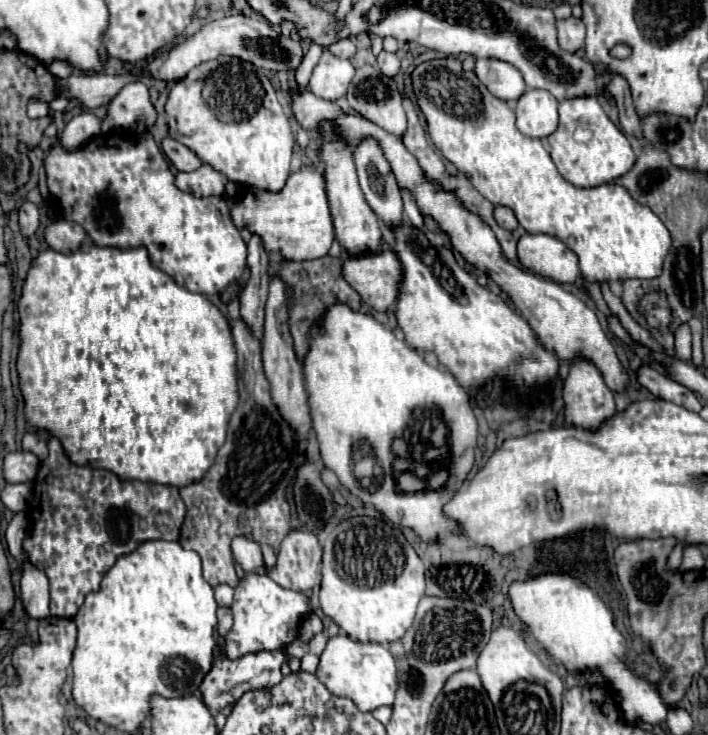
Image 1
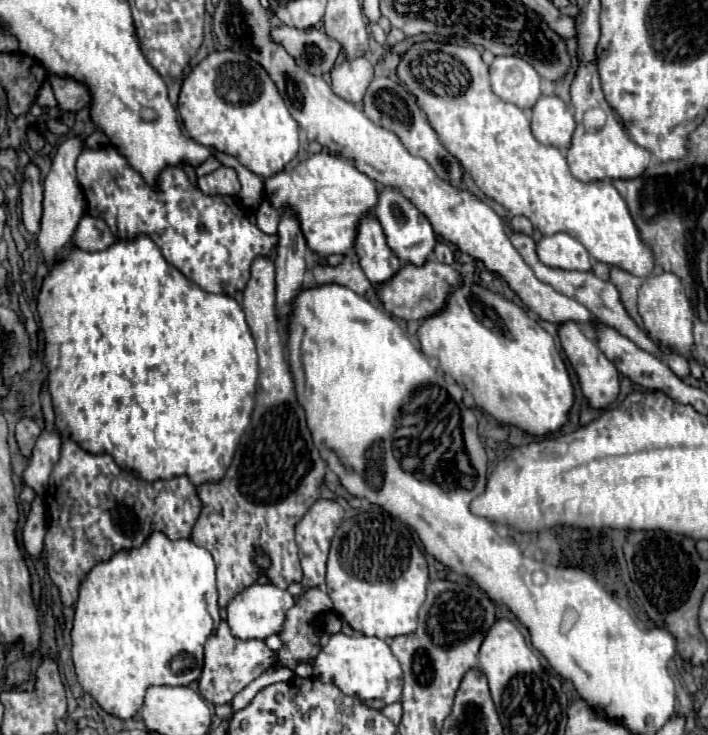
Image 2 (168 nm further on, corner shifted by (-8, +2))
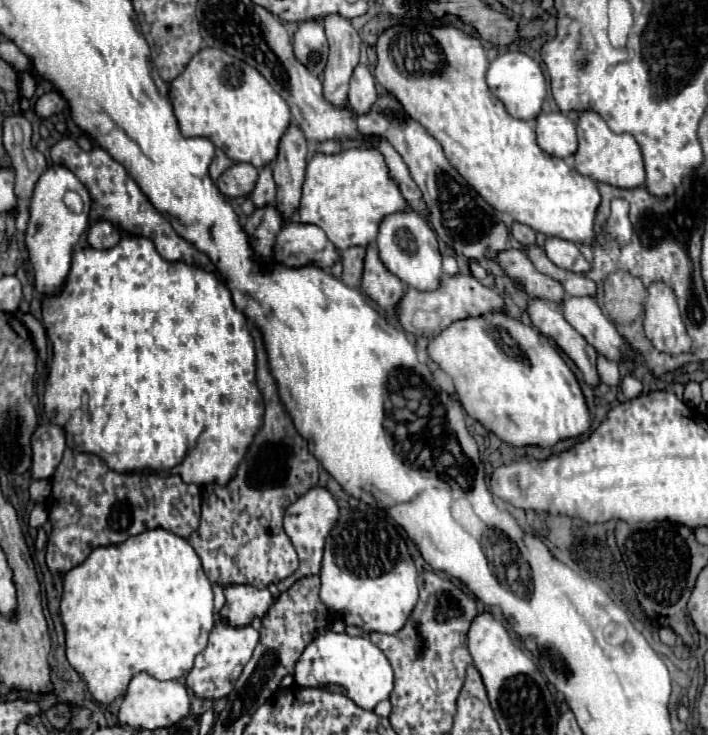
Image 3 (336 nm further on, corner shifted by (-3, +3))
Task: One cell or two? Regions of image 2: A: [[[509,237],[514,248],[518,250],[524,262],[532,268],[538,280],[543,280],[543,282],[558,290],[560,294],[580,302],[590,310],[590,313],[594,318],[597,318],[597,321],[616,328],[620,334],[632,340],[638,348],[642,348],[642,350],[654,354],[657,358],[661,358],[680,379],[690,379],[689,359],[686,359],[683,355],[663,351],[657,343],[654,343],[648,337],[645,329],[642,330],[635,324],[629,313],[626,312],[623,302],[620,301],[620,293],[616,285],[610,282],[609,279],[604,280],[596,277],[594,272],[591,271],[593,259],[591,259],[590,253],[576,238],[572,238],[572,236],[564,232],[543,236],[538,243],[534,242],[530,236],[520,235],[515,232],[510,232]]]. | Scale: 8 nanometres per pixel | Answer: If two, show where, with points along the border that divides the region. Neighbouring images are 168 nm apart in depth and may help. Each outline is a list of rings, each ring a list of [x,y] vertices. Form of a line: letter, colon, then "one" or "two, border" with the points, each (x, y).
A: two, border (537, 243), (537, 256), (547, 265), (561, 269), (590, 271)

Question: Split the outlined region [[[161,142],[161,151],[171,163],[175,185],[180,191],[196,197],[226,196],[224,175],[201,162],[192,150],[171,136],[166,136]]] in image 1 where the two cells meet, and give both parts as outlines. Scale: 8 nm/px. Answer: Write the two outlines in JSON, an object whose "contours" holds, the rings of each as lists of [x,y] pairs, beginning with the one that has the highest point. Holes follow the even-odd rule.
{"contours":[[[[166,136],[161,142],[161,151],[171,163],[174,172],[192,172],[192,170],[197,170],[202,166],[203,162],[192,150],[189,150],[184,144],[180,144],[171,136]]],[[[203,163],[197,170],[192,170],[192,172],[175,172],[176,187],[180,191],[193,194],[196,197],[225,197],[225,183],[224,175],[206,163]]]]}

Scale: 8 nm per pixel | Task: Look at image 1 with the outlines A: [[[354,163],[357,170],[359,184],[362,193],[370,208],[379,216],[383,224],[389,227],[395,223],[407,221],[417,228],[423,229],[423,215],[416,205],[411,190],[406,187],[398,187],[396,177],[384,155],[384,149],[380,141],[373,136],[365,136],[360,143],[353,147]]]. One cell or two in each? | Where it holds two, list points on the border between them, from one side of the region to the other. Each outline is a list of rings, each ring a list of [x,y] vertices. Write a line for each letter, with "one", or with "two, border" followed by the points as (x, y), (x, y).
A: two, border (400, 188), (398, 190), (402, 200), (402, 212), (405, 220)

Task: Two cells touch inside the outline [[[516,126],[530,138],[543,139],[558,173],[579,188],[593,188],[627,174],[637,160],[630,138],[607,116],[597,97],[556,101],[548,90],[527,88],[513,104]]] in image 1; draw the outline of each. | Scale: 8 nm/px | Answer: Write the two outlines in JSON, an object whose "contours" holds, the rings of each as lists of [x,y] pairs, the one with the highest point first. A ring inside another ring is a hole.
{"contours":[[[[527,88],[513,104],[518,130],[530,138],[545,140],[559,124],[557,105],[548,90]]],[[[597,97],[573,98],[557,105],[559,124],[544,140],[558,173],[579,188],[593,188],[627,174],[637,160],[630,138],[607,116]]]]}

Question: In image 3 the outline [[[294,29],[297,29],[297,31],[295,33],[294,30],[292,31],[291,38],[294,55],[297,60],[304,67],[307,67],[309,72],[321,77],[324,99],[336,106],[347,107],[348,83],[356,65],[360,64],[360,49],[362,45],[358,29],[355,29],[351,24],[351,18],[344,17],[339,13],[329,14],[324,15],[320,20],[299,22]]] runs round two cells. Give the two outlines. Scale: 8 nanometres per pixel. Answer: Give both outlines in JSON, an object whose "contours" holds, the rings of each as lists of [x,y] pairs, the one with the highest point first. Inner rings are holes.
{"contours":[[[[339,13],[324,15],[320,18],[320,23],[328,42],[328,61],[321,76],[324,99],[336,106],[347,107],[348,83],[356,65],[360,64],[362,39],[358,29],[351,24],[351,18]]],[[[320,20],[299,22],[291,33],[294,55],[308,71],[323,76],[328,61],[328,42]]]]}

